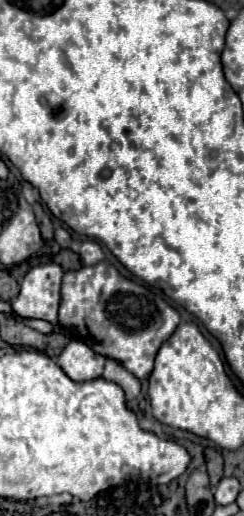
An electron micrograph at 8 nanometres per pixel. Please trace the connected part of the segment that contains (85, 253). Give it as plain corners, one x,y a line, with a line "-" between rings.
91,239
81,245
79,255
81,255
81,259
83,259
83,265
95,265
95,263
103,261
103,251
101,251
101,247
99,247
95,241
91,241

